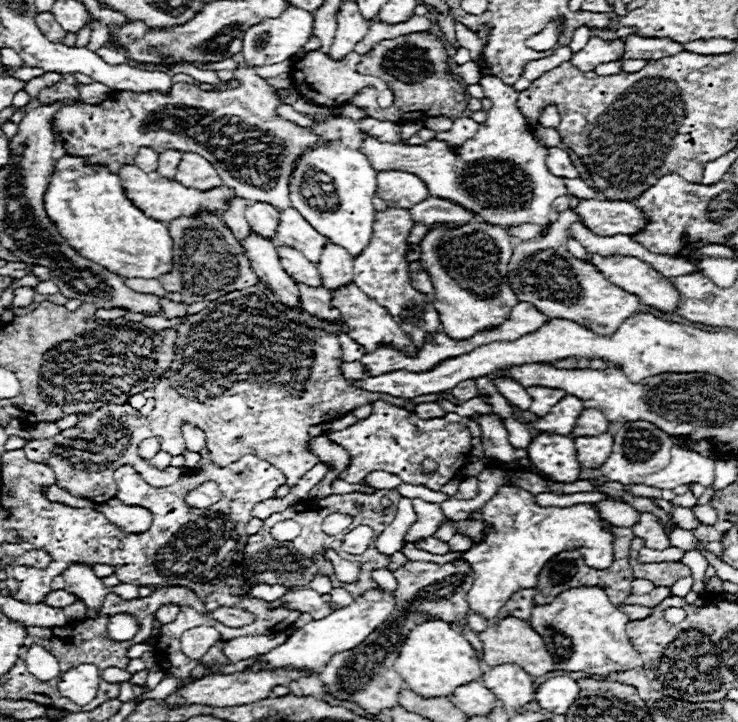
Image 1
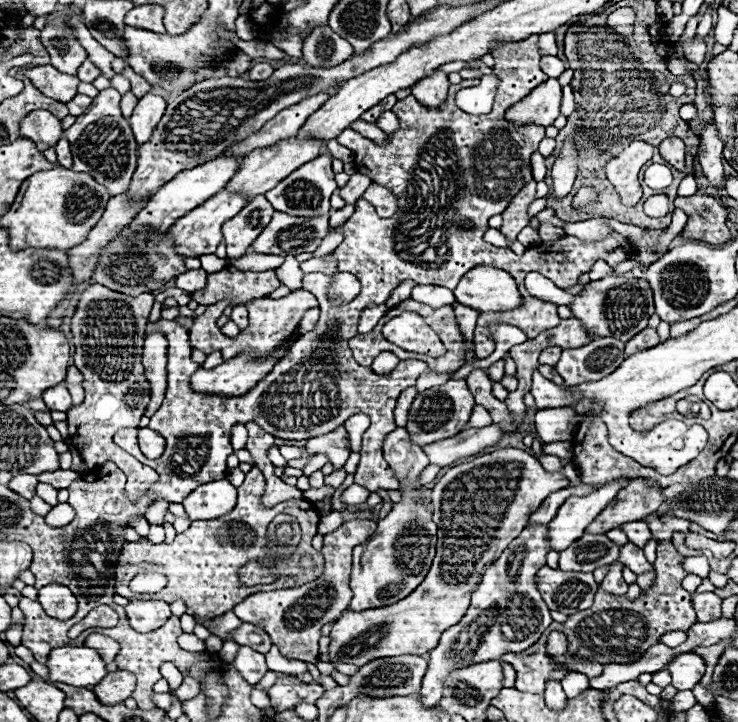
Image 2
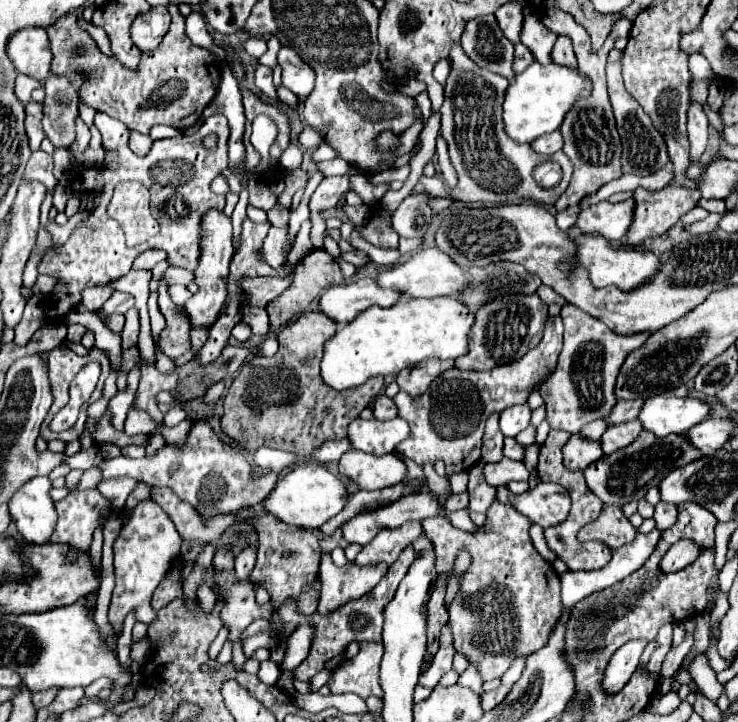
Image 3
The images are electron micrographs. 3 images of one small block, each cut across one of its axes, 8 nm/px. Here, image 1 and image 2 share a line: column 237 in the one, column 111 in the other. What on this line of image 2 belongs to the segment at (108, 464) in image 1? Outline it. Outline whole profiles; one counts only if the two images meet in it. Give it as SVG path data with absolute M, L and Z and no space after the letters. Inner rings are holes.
M94 284L82 292L70 324L72 342L76 346L74 366L82 372L82 386L86 390L84 402L68 410L70 442L80 452L89 470L106 462L116 462L116 466L128 476L126 496L132 502L148 492L148 488L158 480L158 474L118 448L112 442L112 436L120 428L138 426L138 420L142 418L150 400L150 384L144 378L140 356L144 344L144 328L148 324L152 304L154 296L150 292L134 298Z

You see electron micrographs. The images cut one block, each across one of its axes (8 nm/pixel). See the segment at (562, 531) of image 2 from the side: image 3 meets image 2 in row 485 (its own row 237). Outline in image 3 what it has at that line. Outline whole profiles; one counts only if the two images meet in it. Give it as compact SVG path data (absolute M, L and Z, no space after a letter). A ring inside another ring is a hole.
M632 198L616 204L600 202L582 210L576 220L576 226L582 232L600 232L604 238L612 242L624 240L634 220L634 208L636 202Z

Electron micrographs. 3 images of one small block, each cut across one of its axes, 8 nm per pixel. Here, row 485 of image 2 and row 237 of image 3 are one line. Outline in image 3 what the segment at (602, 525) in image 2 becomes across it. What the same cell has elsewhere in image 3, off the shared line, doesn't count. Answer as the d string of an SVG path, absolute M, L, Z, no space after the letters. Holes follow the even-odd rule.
M674 184L656 192L636 188L634 200L638 202L638 210L634 210L634 226L626 234L626 242L632 246L670 230L686 212L698 206L700 192Z

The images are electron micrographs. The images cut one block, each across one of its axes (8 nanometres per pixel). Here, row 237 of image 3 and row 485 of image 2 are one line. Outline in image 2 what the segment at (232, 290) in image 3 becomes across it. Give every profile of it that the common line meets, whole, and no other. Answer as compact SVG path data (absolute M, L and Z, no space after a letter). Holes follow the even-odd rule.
M252 468L252 470L246 474L244 484L242 484L240 488L237 488L238 503L236 504L236 508L234 508L232 512L228 512L226 516L214 518L214 520L194 520L192 526L190 526L186 532L178 534L176 540L174 540L172 544L158 544L158 546L154 546L154 544L150 544L148 540L142 540L142 542L128 542L128 544L124 546L124 550L122 550L124 568L116 568L116 594L122 594L122 596L126 594L126 598L130 598L130 600L136 598L136 596L138 596L138 598L144 598L146 594L134 594L134 592L130 592L130 588L128 588L130 580L132 580L138 572L142 572L144 568L148 568L148 570L158 570L158 572L162 572L162 574L168 578L168 584L166 584L166 588L162 588L162 592L156 594L156 598L162 598L164 602L172 602L172 600L176 600L176 598L182 598L182 600L186 602L186 606L188 606L188 612L198 614L198 616L204 616L204 618L216 618L216 616L222 616L222 614L226 614L228 610L232 610L238 602L242 602L246 596L250 596L250 594L254 594L254 592L266 592L266 590L278 590L278 588L294 588L294 586L302 586L302 584L312 582L314 578L318 578L318 574L324 572L324 556L322 556L318 550L312 548L312 536L318 532L318 520L320 520L318 512L314 510L314 506L312 506L310 502L304 502L304 500L288 500L288 502L280 502L280 504L276 504L276 506L272 506L272 508L266 508L266 506L262 504L264 488L266 488L266 486L264 486L264 476L262 476L262 472L260 472L258 468ZM278 514L290 514L290 516L294 516L296 522L298 522L300 528L302 528L302 540L300 540L300 544L296 546L296 552L294 552L290 558L280 556L280 554L276 552L276 546L272 546L270 540L268 540L268 524L270 524L272 518L278 516ZM302 554L314 554L314 560L316 560L316 568L314 568L314 570L302 572L302 570L298 568L298 562L300 562L300 556L302 556ZM254 560L256 560L256 562L262 562L262 566L274 570L276 580L274 580L272 584L258 584L258 586L242 586L242 584L240 584L240 580L238 580L238 570L240 570L242 566L246 566L248 562L254 562Z

